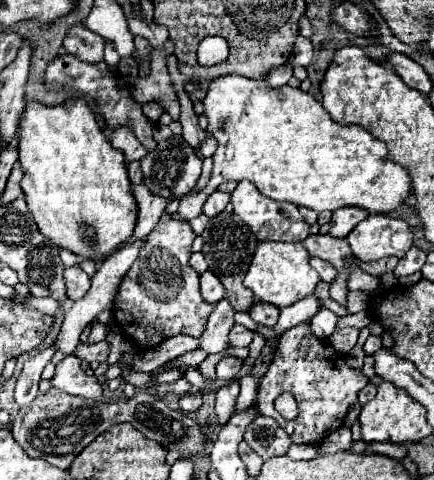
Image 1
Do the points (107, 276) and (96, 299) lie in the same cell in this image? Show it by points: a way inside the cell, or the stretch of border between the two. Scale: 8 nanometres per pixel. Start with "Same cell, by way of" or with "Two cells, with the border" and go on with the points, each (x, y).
Same cell, by way of (106, 288)

